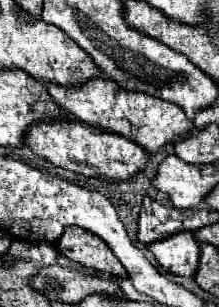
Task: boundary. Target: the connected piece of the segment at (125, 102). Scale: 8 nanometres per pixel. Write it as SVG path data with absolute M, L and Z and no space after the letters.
M106 77L90 79L82 87L56 87L50 83L48 93L60 105L62 111L74 115L78 121L92 125L100 131L118 133L138 143L142 149L150 153L162 151L166 143L174 143L180 135L186 135L194 127L194 123L186 117L182 107L158 97L150 97L146 93L134 93L134 91L122 89L118 87L118 83Z

